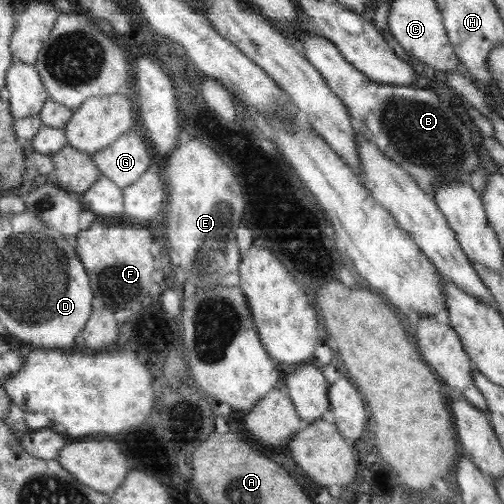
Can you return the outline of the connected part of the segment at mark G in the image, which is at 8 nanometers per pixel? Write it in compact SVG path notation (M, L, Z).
M133 128L122 134L111 147L97 152L94 160L103 176L124 190L150 171L153 162L150 147L150 142Z

